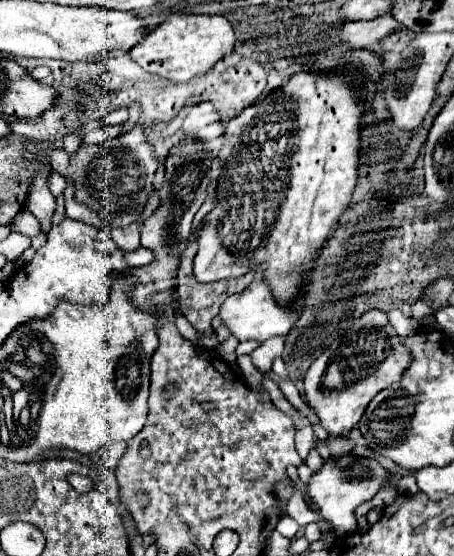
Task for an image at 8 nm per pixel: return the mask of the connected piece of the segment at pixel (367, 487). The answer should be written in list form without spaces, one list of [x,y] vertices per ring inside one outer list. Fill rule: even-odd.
[[[341,456],[325,460],[323,468],[317,470],[307,486],[311,500],[321,510],[323,518],[335,528],[339,536],[353,534],[357,528],[357,520],[353,516],[355,508],[363,502],[369,502],[385,484],[391,484],[391,474],[375,460],[375,458],[361,458],[361,456]]]

